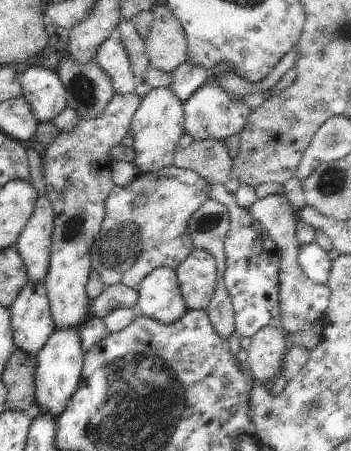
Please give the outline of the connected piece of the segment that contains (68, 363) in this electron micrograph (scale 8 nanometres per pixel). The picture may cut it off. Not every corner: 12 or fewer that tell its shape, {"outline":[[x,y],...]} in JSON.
{"outline":[[76,327],[54,331],[37,355],[33,413],[58,419],[80,385]]}

